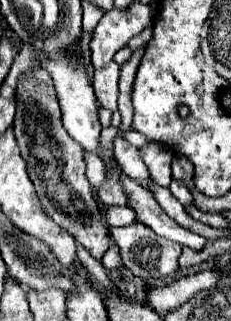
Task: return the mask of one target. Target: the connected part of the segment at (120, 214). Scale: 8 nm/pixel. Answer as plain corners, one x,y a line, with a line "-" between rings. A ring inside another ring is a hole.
107,207
109,225
129,225
135,221
135,213
129,207

